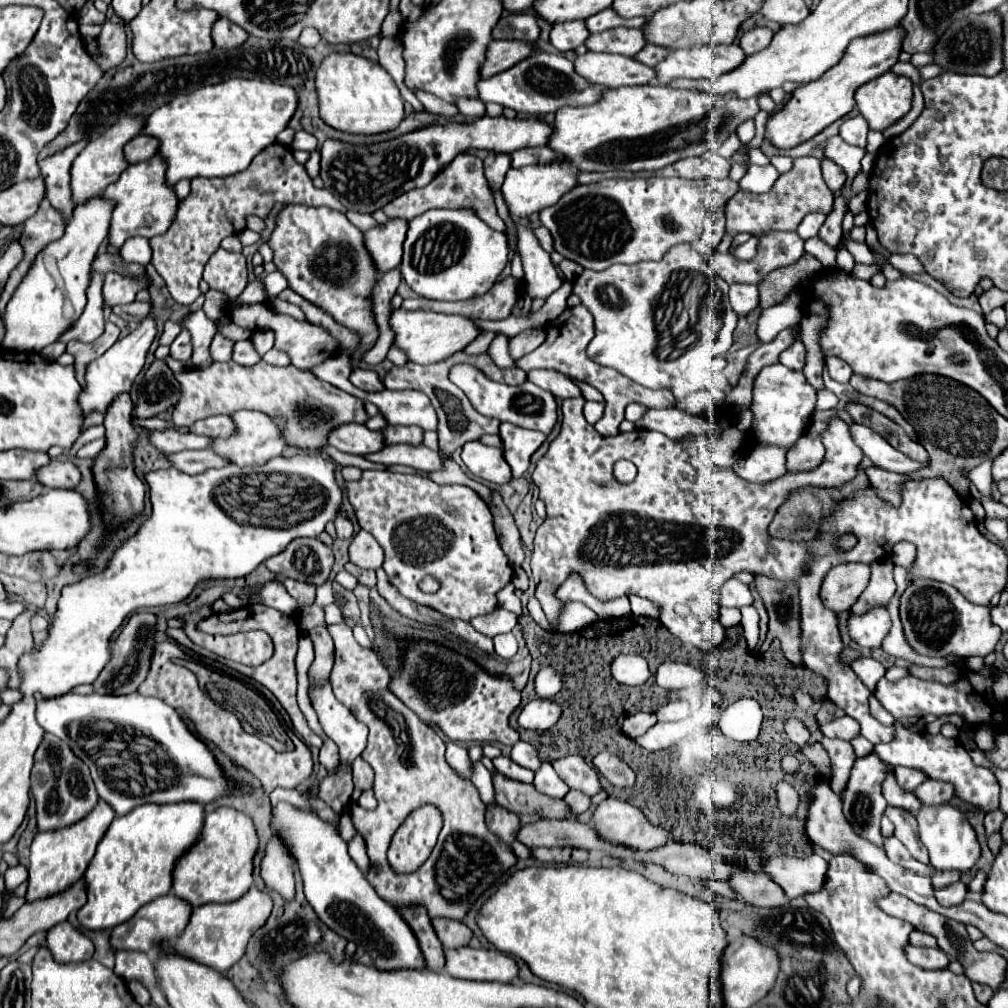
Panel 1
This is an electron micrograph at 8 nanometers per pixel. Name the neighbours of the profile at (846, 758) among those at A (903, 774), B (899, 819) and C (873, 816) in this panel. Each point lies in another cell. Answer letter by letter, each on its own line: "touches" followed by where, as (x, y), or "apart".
A: apart
B: apart
C: touches (848, 778)

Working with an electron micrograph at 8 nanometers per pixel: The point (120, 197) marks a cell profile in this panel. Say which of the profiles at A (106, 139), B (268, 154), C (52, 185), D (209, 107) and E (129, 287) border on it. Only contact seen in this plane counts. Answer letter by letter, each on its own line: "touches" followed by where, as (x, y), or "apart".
A: touches (117, 179)
B: touches (170, 224)
C: apart
D: touches (166, 170)
E: apart

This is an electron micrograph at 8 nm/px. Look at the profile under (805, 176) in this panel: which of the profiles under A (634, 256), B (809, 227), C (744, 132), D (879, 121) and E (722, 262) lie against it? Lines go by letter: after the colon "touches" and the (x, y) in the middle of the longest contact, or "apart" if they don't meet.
A: touches (730, 198)
B: touches (808, 214)
C: apart
D: apart
E: touches (775, 229)

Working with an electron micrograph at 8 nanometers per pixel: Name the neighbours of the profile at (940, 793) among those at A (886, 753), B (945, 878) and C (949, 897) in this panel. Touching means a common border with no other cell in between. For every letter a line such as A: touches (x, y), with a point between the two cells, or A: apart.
A: touches (945, 782)
B: apart
C: apart

